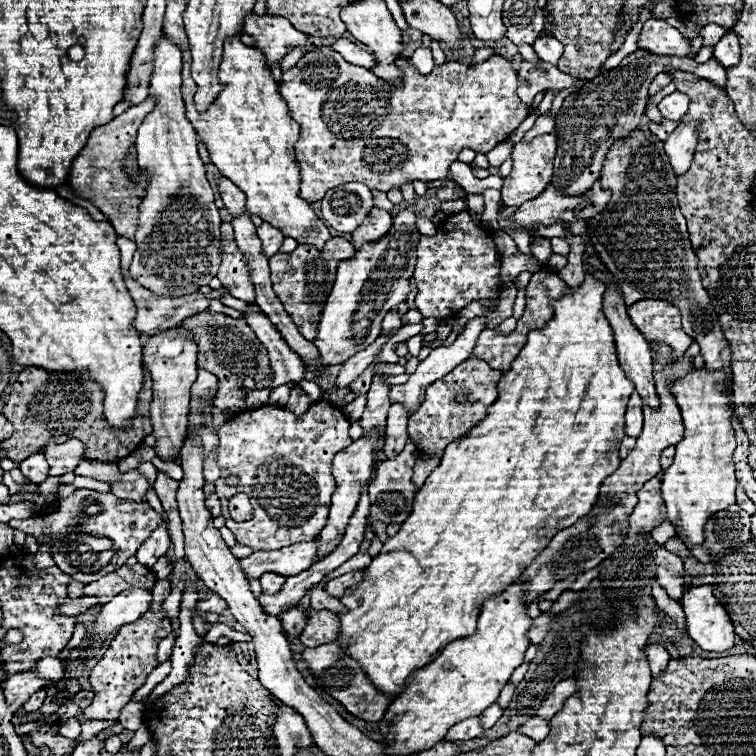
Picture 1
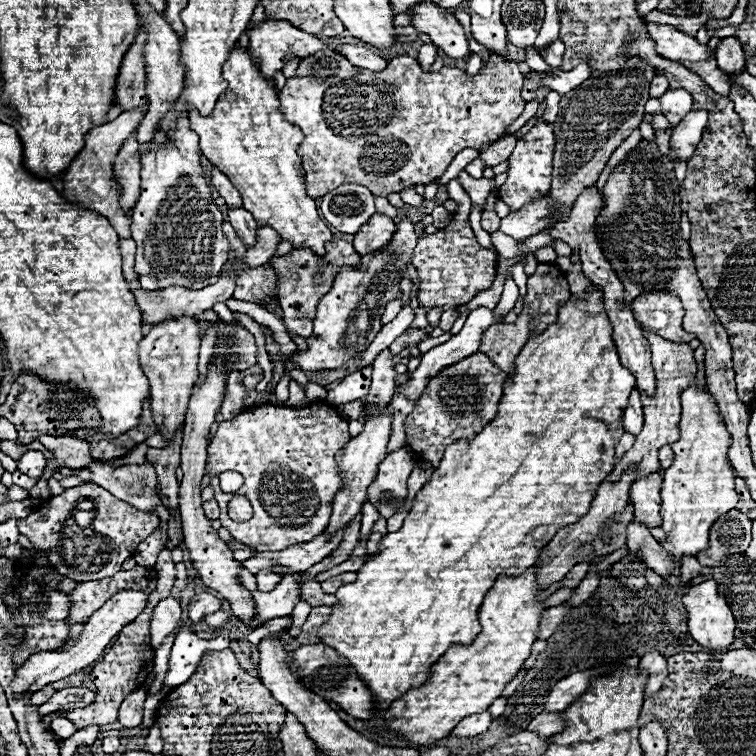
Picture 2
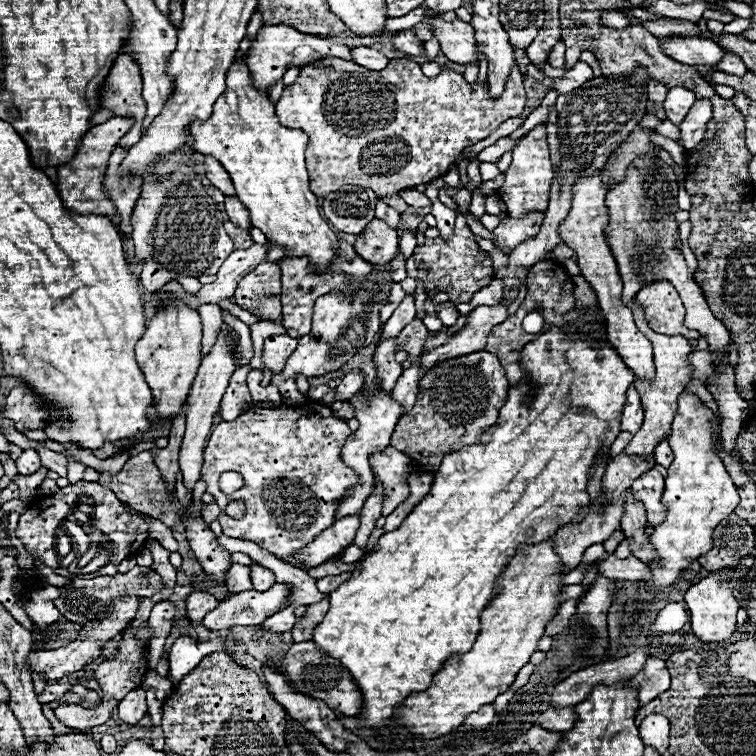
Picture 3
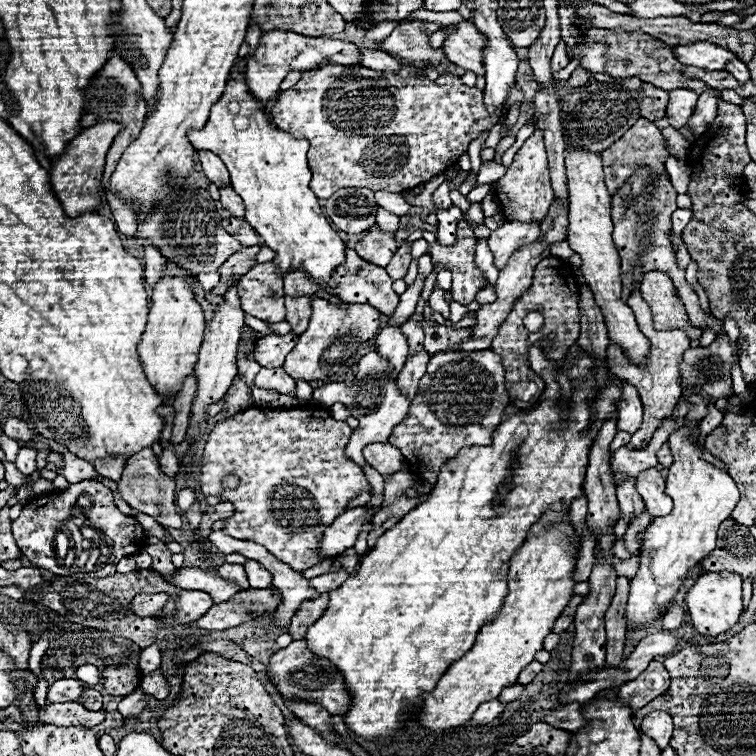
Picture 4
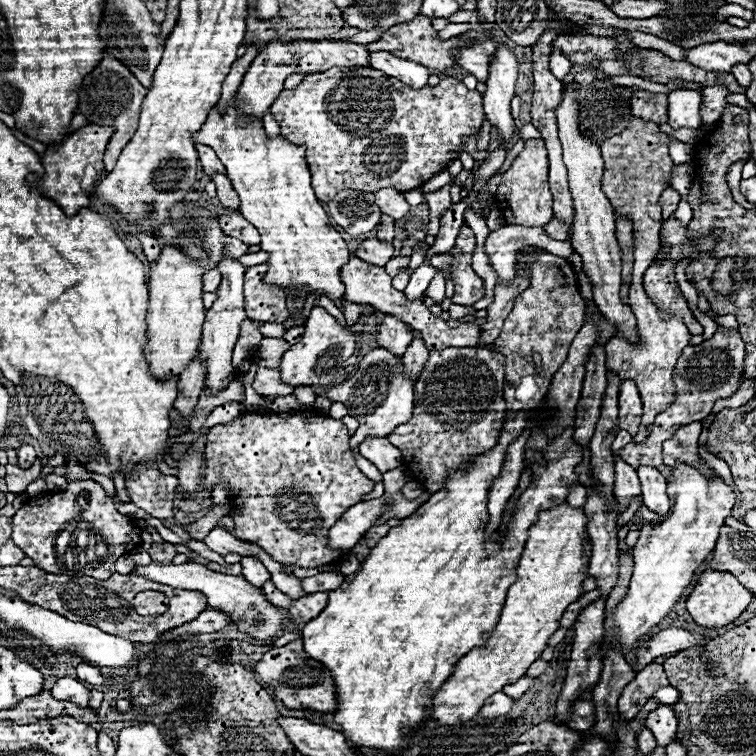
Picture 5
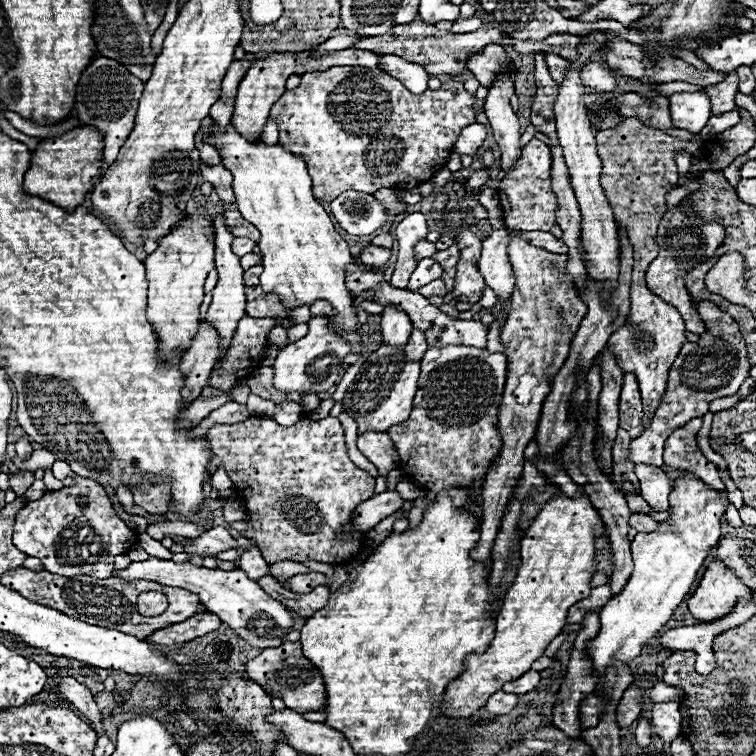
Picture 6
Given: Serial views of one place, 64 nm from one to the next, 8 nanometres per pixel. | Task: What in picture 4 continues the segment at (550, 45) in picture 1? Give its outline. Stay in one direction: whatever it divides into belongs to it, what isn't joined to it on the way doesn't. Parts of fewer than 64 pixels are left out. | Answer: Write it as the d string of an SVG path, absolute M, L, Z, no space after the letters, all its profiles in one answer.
M560 42L554 50L554 56L552 56L552 70L562 70L564 66L568 66L568 56L566 56L566 44Z

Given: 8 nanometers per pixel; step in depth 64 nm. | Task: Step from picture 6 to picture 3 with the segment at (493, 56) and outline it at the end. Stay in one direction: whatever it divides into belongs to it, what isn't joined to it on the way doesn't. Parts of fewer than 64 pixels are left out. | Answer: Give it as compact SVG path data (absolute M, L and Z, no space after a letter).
M426 10L426 18L422 20L424 24L432 26L432 32L436 36L436 40L442 46L442 52L458 64L470 64L476 62L476 38L474 38L474 30L470 24L460 22L460 20L452 20L446 22L440 18L438 12L434 10Z

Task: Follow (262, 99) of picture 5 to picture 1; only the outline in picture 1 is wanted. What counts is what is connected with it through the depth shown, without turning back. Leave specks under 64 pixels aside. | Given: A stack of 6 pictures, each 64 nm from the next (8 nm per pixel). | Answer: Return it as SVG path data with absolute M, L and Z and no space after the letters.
M250 12L244 20L244 32L256 38L256 48L264 52L268 66L280 62L296 46L306 46L308 52L310 48L316 48L314 44L308 42L306 34L294 30L294 26L282 16L272 14L258 16Z

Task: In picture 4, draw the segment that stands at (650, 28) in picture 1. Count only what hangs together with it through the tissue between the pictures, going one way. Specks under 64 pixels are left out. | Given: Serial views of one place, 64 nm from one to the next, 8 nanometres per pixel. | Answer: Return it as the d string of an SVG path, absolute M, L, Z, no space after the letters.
M700 40L700 42L690 42L690 44L678 44L672 48L676 58L682 64L688 66L698 66L704 70L724 70L726 60L736 58L734 52L712 44L708 40Z

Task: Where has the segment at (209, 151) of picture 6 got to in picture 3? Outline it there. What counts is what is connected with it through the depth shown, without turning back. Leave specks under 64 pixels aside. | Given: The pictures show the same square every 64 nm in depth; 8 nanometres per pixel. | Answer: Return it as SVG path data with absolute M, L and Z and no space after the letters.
M206 156L206 158L204 158L204 166L206 166L206 176L208 176L208 180L210 180L224 196L236 198L236 190L234 190L234 186L232 186L232 180L230 180L228 172L218 164L218 160Z

